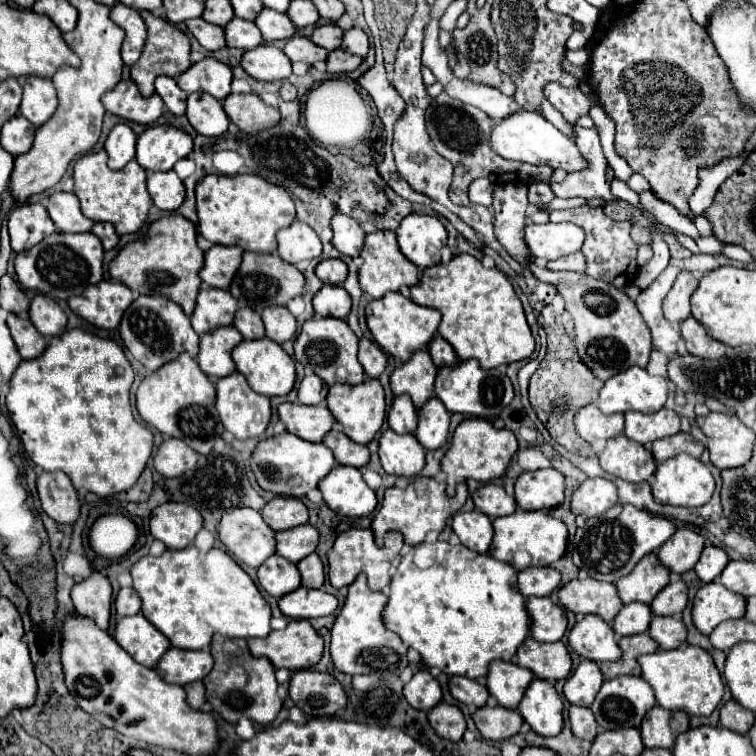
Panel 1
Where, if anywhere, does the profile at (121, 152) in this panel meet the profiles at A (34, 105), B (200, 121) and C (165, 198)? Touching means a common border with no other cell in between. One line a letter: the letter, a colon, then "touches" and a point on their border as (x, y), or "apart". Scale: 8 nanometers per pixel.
A: apart
B: apart
C: apart

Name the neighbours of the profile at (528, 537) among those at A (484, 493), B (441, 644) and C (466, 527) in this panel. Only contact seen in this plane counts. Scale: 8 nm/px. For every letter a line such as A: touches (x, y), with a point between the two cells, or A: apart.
A: touches (505, 514)
B: touches (500, 560)
C: touches (492, 536)

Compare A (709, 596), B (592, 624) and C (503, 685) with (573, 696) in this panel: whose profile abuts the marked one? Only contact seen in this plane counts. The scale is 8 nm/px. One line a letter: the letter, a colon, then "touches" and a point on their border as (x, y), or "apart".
A: apart
B: touches (591, 660)
C: apart

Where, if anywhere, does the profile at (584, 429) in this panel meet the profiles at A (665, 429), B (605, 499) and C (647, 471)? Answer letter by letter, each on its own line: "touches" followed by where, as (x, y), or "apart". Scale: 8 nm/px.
A: touches (623, 423)
B: apart
C: touches (612, 437)

